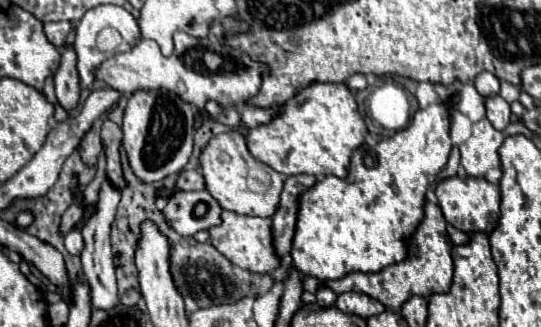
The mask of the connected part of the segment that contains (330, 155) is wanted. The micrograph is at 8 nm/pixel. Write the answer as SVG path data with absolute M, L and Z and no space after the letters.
M312 83L304 91L300 91L296 97L288 99L282 105L280 115L276 119L272 119L272 123L250 129L250 133L246 135L246 141L248 141L248 151L258 161L270 165L274 171L278 171L282 175L306 173L306 175L314 175L314 177L334 175L334 177L344 179L344 177L348 177L350 157L352 157L354 149L358 149L364 143L366 133L368 133L368 129L366 129L364 117L358 111L358 103L352 97L352 93L344 87L344 83Z

